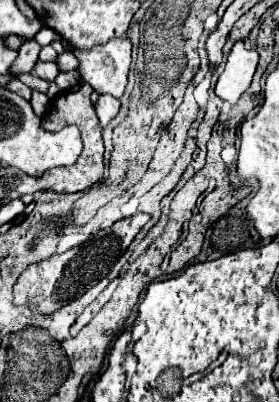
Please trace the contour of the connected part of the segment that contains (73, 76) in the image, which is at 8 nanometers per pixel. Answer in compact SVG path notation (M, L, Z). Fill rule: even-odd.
M73 70L73 72L61 72L55 78L55 82L61 86L61 90L69 90L69 88L73 88L73 86L79 84L79 72L77 70Z

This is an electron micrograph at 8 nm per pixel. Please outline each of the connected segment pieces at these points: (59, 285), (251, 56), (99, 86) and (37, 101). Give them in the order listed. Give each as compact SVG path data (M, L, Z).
M135 214L131 218L115 222L111 228L99 230L97 234L89 236L83 244L67 250L65 254L51 256L43 262L31 264L15 282L13 286L13 304L27 306L37 314L53 314L67 302L73 302L81 294L85 294L93 284L97 284L101 278L109 274L113 268L113 262L127 250L131 240L137 236L137 232L143 228L143 224L149 220L149 214Z
M241 40L235 42L227 58L225 70L217 80L215 94L229 104L235 104L241 98L241 94L251 86L251 78L255 74L257 62L259 62L259 54L255 50L247 50Z
M127 36L111 38L107 44L91 50L75 50L79 58L79 72L85 82L99 94L123 96L131 64L131 40Z
M33 90L33 98L31 98L31 106L33 110L39 114L39 116L45 116L47 114L47 104L49 104L49 98L37 90Z

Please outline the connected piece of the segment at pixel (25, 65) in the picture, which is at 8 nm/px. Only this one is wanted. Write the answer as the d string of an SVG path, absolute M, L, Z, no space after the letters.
M25 40L23 46L19 48L17 60L9 68L9 74L19 76L19 74L25 74L25 72L31 72L35 62L39 60L39 50L41 50L41 46L35 40Z

